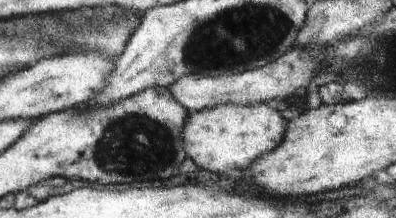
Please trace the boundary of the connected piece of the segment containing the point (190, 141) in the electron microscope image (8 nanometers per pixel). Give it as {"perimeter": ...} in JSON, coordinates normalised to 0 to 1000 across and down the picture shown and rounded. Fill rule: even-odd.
{"perimeter":[[[576,472],[477,518],[467,560],[465,638],[470,706],[505,771],[551,803],[591,771],[619,775],[649,720],[692,688],[717,642],[717,550],[672,472],[598,482]]]}

